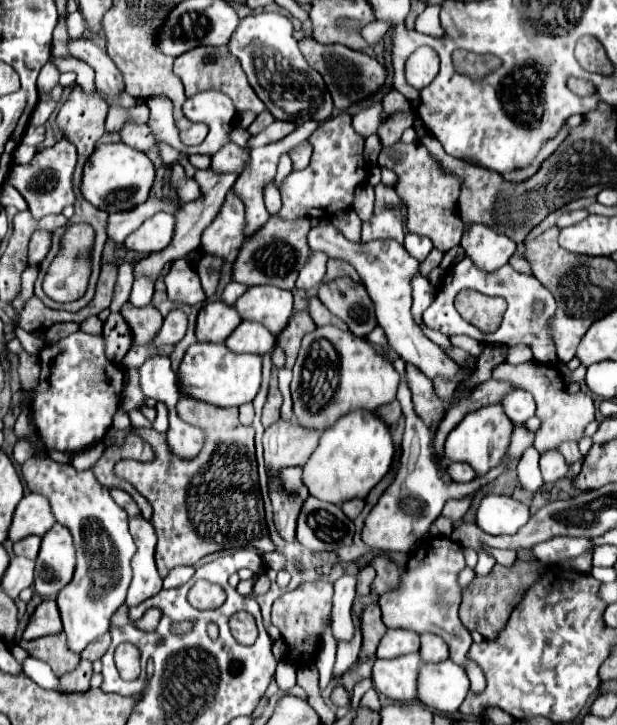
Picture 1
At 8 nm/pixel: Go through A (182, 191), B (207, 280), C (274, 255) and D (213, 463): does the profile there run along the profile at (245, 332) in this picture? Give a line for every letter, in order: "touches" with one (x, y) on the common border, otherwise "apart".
A: apart
B: apart
C: apart
D: apart

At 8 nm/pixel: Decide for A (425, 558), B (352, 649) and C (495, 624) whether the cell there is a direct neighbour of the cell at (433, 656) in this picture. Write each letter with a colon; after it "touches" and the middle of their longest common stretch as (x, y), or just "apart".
A: touches (442, 638)
B: apart
C: apart

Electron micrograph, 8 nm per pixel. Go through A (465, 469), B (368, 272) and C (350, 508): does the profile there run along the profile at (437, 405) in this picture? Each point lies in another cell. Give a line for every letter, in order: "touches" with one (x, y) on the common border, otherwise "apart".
A: apart
B: touches (420, 370)
C: apart

